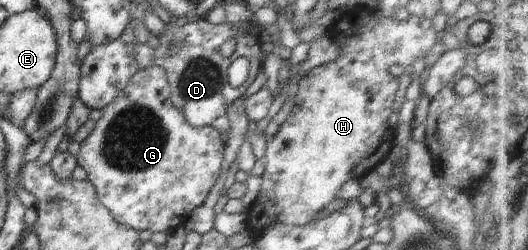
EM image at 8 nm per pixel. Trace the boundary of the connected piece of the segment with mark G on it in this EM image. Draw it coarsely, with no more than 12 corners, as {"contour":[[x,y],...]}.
{"contour":[[161,63],[103,108],[77,164],[120,224],[185,227],[225,134]]}

